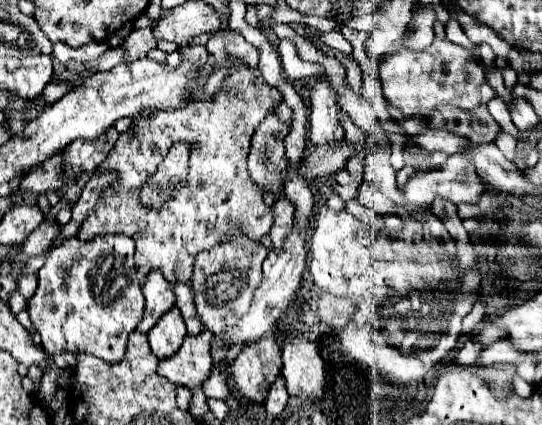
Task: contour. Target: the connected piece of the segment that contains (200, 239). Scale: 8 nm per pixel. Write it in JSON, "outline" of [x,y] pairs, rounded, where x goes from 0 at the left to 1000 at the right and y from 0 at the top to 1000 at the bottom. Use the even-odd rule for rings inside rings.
{"outline":[[[446,158],[430,167],[411,193],[411,205],[387,240],[369,238],[339,254],[339,259],[288,259],[277,278],[258,278],[247,301],[244,320],[240,306],[221,315],[210,353],[185,391],[188,400],[214,400],[218,433],[196,447],[192,471],[181,489],[162,508],[151,527],[144,560],[170,565],[192,551],[232,551],[251,569],[251,635],[258,645],[277,645],[280,635],[299,635],[306,659],[351,668],[358,607],[373,588],[387,588],[424,536],[446,536],[461,560],[480,565],[487,551],[498,546],[506,527],[502,489],[487,475],[483,447],[461,428],[454,400],[454,372],[461,353],[461,325],[472,311],[472,296],[520,240],[520,221],[513,207],[502,207],[487,193],[476,165],[461,169],[461,160]],[[321,334],[362,339],[358,348],[358,381],[347,381],[347,419],[332,433],[328,452],[317,452],[314,471],[299,489],[269,489],[258,480],[258,447],[288,405],[292,386],[306,372],[310,353]]]}

